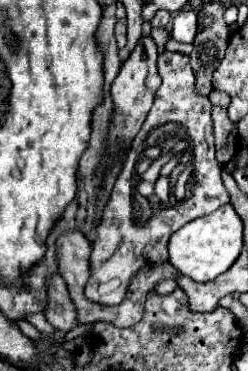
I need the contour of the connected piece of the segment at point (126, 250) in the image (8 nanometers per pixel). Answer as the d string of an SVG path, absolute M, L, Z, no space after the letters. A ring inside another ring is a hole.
M164 52L158 58L158 70L162 76L162 86L156 92L154 106L148 112L148 118L130 144L127 158L122 164L122 172L114 184L112 196L104 208L102 220L96 228L96 240L92 242L92 274L86 284L86 298L100 304L120 304L130 288L132 278L138 274L140 268L156 262L168 260L168 240L170 236L180 230L184 224L198 216L206 216L216 212L220 206L230 204L230 196L222 184L222 166L214 158L214 132L212 132L212 104L208 98L198 96L194 90L194 72L188 64L188 56L178 52ZM174 122L182 126L190 138L192 152L194 152L194 188L192 196L178 202L176 206L170 206L166 210L154 212L146 222L140 222L134 208L134 172L138 161L139 151L144 146L144 141L150 130L156 126Z

